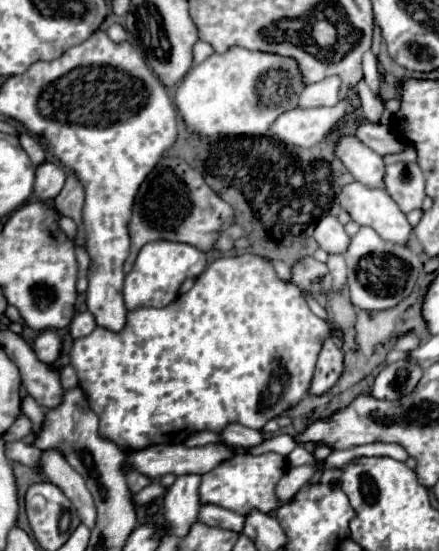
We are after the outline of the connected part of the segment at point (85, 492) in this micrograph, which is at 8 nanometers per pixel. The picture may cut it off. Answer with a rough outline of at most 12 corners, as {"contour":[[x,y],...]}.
{"contour":[[45,451],[41,475],[75,505],[93,529],[97,509],[83,477],[59,451]]}

